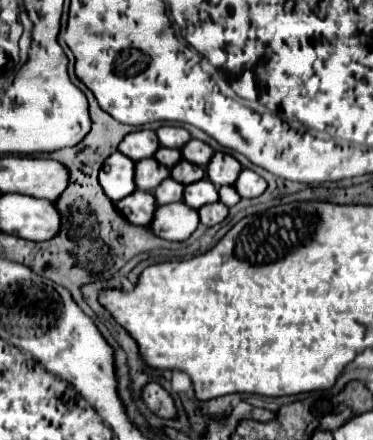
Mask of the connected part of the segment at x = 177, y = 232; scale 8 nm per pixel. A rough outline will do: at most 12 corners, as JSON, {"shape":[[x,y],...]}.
{"shape":[[184,202],[156,208],[148,226],[158,238],[186,240],[198,212]]}

